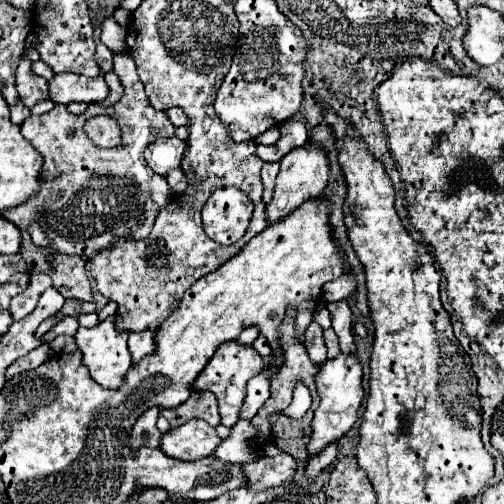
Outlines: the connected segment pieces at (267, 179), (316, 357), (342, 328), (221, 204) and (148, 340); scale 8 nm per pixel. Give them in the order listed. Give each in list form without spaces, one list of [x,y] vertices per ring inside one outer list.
[[[266,163],[262,167],[262,183],[264,183],[264,195],[262,195],[262,201],[268,203],[272,201],[272,195],[274,195],[274,187],[276,187],[276,175],[278,175],[278,169],[280,169],[280,163]]]
[[[312,321],[304,333],[304,347],[308,351],[308,357],[316,363],[324,361],[328,351],[326,351],[326,345],[324,345],[324,337],[322,337],[322,327],[316,325],[316,321]]]
[[[336,301],[326,305],[332,315],[332,329],[340,339],[342,351],[354,351],[354,335],[352,335],[352,309],[348,301]]]
[[[218,189],[210,195],[202,209],[204,231],[214,241],[222,245],[232,245],[246,233],[252,211],[254,203],[238,189]]]
[[[144,329],[140,333],[132,333],[128,337],[128,349],[132,355],[132,361],[138,363],[142,357],[146,357],[148,353],[156,351],[156,341],[154,341],[154,331]]]

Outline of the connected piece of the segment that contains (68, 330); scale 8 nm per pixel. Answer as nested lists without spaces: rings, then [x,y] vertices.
[[[64,317],[44,335],[44,341],[52,341],[58,335],[76,335],[76,331],[78,331],[78,317]]]

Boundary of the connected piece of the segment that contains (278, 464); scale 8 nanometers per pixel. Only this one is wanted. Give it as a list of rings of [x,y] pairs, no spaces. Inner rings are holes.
[[[278,453],[274,457],[260,457],[250,461],[242,469],[248,477],[250,489],[260,491],[292,479],[296,473],[296,459],[288,453]]]

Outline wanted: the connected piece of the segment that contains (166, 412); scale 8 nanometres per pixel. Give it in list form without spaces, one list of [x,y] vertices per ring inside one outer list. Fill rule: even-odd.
[[[192,391],[192,395],[182,405],[174,409],[160,409],[160,415],[164,415],[172,427],[178,427],[188,419],[204,419],[214,427],[220,423],[218,401],[210,391]]]

